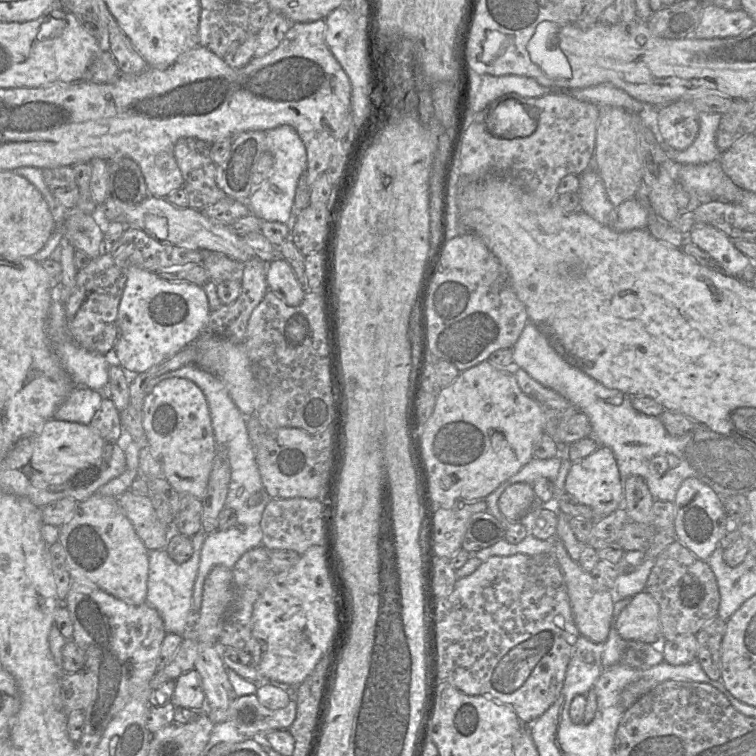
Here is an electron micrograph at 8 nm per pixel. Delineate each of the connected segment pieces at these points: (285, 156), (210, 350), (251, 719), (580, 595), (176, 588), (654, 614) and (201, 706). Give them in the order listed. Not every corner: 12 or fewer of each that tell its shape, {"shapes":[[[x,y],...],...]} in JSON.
{"shapes":[[[297,131],[265,133],[274,163],[246,203],[261,220],[292,224],[297,184],[307,166]],[[200,334],[129,383],[142,409],[151,379],[197,365],[221,379],[245,417],[257,415],[256,380],[244,344]],[[257,696],[234,698],[229,721],[247,738],[289,729],[296,701],[271,710]],[[560,539],[551,542],[563,572],[580,635],[605,642],[613,590],[599,586],[572,560]],[[202,545],[192,557],[174,562],[165,549],[149,551],[146,602],[167,633],[191,627],[193,588]],[[645,590],[620,612],[626,641],[661,637],[659,605]],[[195,669],[175,680],[175,707],[206,712],[206,696]]]}

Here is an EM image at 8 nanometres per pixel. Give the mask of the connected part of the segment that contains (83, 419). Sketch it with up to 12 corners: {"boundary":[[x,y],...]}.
{"boundary":[[75,386],[53,419],[89,425],[102,392]]}

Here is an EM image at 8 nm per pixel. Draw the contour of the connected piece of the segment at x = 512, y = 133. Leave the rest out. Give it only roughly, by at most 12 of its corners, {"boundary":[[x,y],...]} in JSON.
{"boundary":[[513,98],[498,102],[487,130],[503,139],[531,135],[537,115]]}

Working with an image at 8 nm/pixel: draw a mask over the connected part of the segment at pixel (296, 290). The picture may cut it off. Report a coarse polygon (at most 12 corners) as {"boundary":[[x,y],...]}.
{"boundary":[[289,263],[267,264],[268,288],[288,306],[306,295]]}

